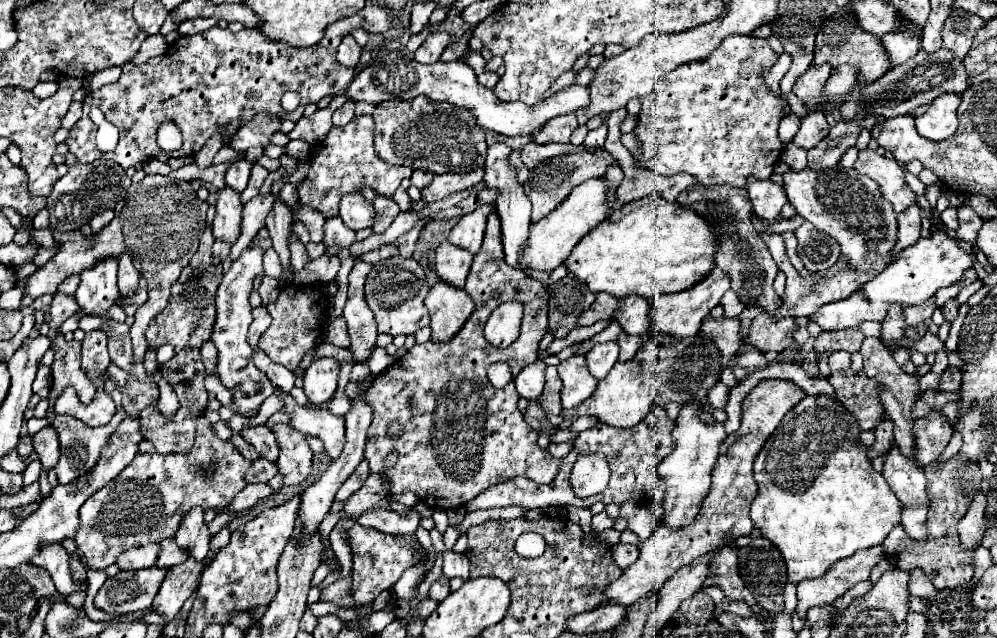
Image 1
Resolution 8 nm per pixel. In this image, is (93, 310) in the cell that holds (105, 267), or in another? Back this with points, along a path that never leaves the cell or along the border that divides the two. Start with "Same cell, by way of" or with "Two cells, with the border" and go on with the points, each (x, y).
Same cell, by way of (95, 276), (100, 293)

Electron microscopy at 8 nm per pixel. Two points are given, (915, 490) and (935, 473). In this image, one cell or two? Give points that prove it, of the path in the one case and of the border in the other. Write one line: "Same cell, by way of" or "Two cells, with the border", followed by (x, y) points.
Two cells, with the border (901, 523), (906, 534), (912, 540), (928, 540), (929, 532), (926, 522), (929, 518), (930, 499), (927, 493), (927, 480), (923, 467)

